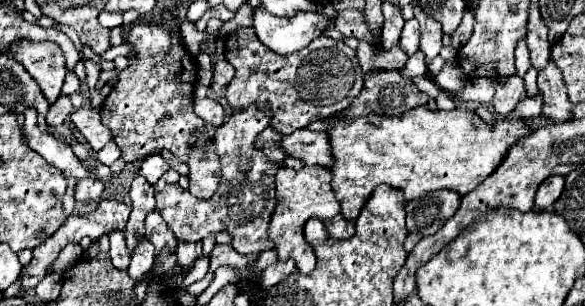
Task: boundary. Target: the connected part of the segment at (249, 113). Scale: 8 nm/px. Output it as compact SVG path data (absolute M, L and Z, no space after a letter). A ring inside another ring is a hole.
M249 105L233 113L221 127L215 129L212 140L221 163L221 181L215 195L207 201L193 197L177 183L167 185L155 195L155 209L161 213L167 227L179 241L203 241L211 233L227 231L233 237L233 247L243 253L261 253L275 249L269 239L269 221L275 211L275 175L281 165L269 161L265 153L255 147L257 135L271 125L271 111L261 111L257 105Z

